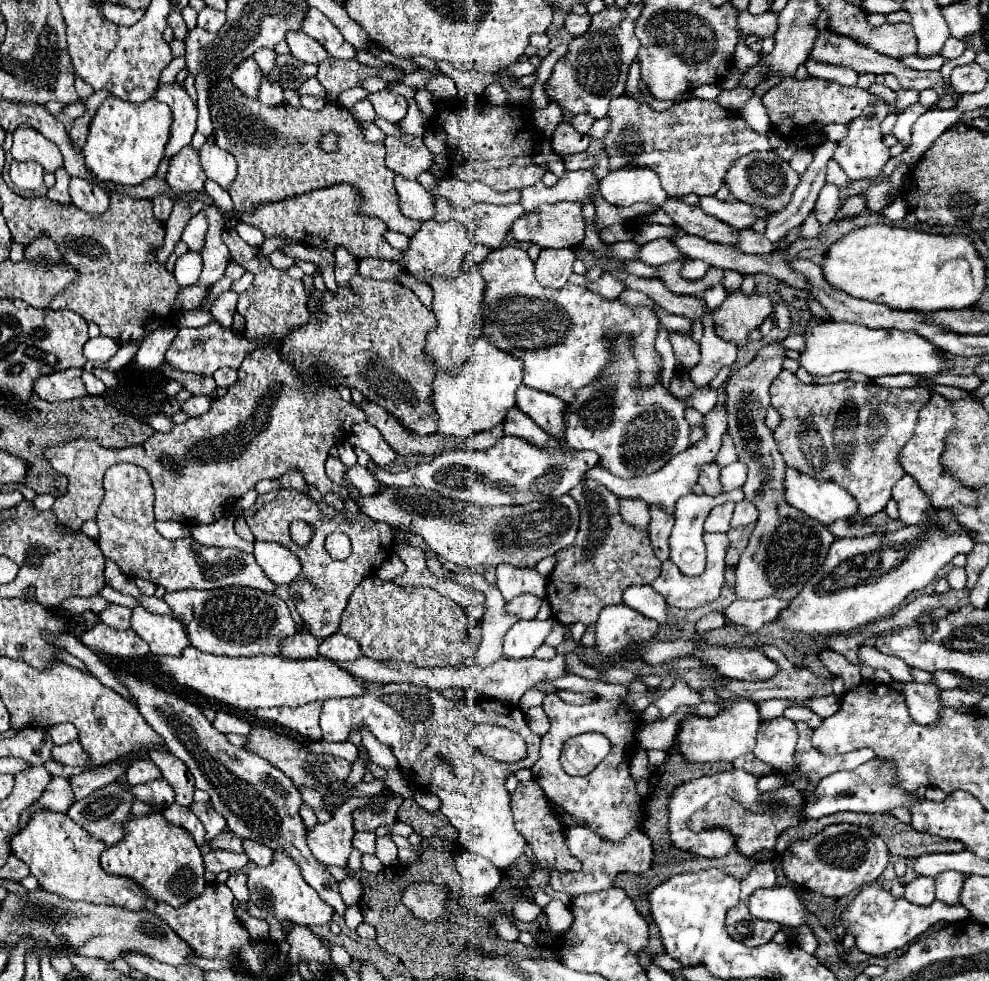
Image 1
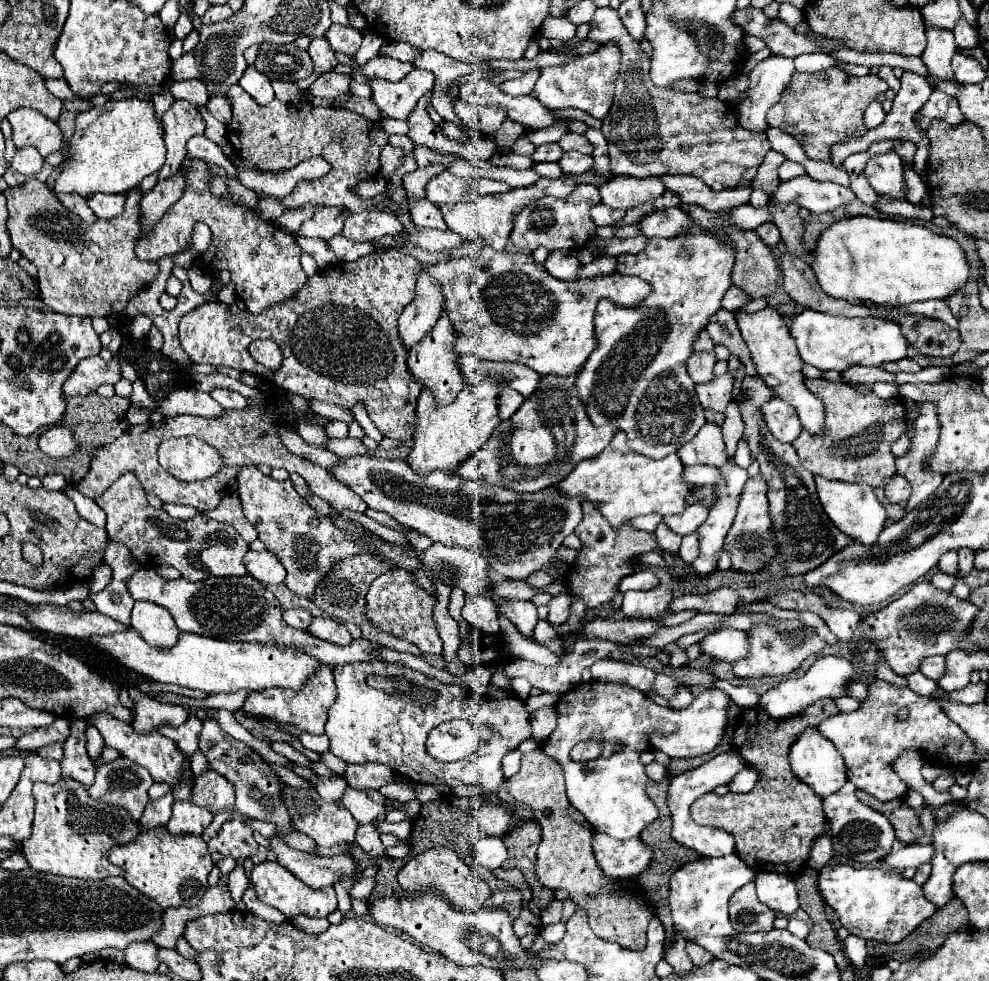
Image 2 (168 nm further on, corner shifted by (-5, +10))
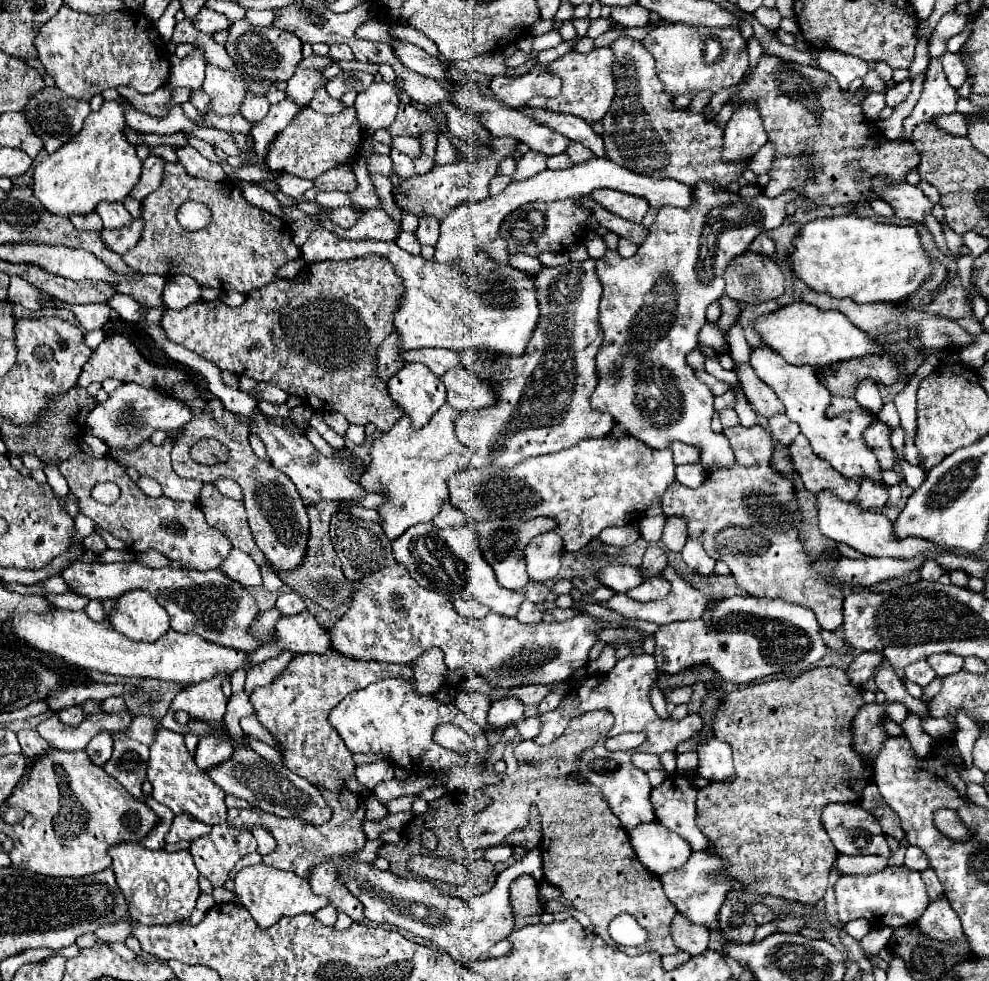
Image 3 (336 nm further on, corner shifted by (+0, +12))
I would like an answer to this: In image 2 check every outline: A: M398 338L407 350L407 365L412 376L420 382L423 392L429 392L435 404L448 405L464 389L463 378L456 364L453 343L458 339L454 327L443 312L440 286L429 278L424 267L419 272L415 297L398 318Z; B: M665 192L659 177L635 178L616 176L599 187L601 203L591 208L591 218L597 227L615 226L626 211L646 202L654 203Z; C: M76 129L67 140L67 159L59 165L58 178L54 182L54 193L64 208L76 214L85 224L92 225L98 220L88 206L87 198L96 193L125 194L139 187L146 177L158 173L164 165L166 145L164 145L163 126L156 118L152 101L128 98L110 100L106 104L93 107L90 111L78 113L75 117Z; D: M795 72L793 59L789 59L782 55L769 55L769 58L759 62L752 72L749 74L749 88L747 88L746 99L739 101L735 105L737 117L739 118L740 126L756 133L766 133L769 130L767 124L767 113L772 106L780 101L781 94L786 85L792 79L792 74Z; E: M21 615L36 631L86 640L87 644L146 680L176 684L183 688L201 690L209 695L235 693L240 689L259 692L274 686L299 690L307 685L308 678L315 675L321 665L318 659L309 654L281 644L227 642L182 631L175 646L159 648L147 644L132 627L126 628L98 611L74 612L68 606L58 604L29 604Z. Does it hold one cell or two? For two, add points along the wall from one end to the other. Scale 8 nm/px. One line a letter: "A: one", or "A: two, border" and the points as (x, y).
A: two, border (442, 310), (429, 332), (407, 351)
B: two, border (601, 203), (613, 207), (625, 211)
C: two, border (57, 195), (60, 193), (75, 193), (86, 199)
D: one
E: two, border (126, 628), (113, 633), (89, 635), (85, 639)

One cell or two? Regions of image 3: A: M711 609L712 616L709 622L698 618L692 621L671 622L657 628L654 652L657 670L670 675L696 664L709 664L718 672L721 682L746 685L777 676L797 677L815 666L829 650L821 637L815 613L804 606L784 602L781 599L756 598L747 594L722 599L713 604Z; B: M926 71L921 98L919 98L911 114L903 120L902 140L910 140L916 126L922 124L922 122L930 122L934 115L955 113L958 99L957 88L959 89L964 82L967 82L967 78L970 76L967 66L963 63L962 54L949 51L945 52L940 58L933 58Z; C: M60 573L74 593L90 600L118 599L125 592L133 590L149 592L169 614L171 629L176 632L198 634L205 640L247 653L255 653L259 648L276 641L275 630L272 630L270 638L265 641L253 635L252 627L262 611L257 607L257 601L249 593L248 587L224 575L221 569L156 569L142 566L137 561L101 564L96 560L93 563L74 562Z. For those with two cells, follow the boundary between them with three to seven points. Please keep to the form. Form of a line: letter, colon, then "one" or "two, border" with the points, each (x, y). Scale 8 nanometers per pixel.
A: one
B: two, border (942, 57), (942, 69), (946, 80), (956, 89)
C: one

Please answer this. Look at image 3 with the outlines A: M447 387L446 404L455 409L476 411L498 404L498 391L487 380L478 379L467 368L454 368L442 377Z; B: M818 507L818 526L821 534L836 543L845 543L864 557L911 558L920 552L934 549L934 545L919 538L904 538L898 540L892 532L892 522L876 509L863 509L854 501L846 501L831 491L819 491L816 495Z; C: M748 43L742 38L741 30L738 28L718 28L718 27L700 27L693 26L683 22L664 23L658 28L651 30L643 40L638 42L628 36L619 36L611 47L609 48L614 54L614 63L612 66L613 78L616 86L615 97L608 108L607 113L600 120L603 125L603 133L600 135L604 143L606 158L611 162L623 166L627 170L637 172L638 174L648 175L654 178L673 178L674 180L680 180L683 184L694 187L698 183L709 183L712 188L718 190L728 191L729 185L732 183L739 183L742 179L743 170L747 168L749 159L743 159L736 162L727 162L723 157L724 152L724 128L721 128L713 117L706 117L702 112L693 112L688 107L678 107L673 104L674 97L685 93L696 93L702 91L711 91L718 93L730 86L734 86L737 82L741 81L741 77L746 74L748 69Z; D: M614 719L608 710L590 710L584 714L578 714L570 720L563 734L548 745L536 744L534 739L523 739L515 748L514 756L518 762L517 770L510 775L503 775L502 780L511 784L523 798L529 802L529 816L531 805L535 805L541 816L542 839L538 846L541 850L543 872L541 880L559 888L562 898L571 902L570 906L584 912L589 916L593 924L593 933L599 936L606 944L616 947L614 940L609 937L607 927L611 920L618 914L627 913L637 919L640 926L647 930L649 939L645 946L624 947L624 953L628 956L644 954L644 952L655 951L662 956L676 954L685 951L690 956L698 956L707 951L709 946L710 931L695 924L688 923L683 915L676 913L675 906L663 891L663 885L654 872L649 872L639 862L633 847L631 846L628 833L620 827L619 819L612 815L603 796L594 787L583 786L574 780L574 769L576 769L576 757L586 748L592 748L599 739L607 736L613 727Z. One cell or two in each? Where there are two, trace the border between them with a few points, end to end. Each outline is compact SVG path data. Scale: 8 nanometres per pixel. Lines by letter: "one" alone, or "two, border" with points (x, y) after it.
A: one
B: one
C: two, border (641, 41), (640, 43), (653, 59), (658, 79), (673, 97)
D: two, border (676, 913), (670, 922), (670, 935), (674, 944), (680, 950)

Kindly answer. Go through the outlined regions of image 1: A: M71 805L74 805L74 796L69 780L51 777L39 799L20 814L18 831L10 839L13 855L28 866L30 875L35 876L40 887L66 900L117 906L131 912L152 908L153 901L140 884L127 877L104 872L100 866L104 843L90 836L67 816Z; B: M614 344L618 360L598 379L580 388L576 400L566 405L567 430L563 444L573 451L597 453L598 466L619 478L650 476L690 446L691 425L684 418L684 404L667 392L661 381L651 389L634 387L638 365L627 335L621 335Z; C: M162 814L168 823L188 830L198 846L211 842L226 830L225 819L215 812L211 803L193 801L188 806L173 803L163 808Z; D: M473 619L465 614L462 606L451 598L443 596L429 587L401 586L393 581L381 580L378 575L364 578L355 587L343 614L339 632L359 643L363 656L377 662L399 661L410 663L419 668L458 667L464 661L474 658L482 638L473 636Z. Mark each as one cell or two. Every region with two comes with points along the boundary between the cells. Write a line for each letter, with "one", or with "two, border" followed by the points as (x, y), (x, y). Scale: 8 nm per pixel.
A: two, border (65, 813), (38, 808), (17, 832)
B: one
C: two, border (190, 805), (190, 809), (204, 830), (206, 841)
D: one

